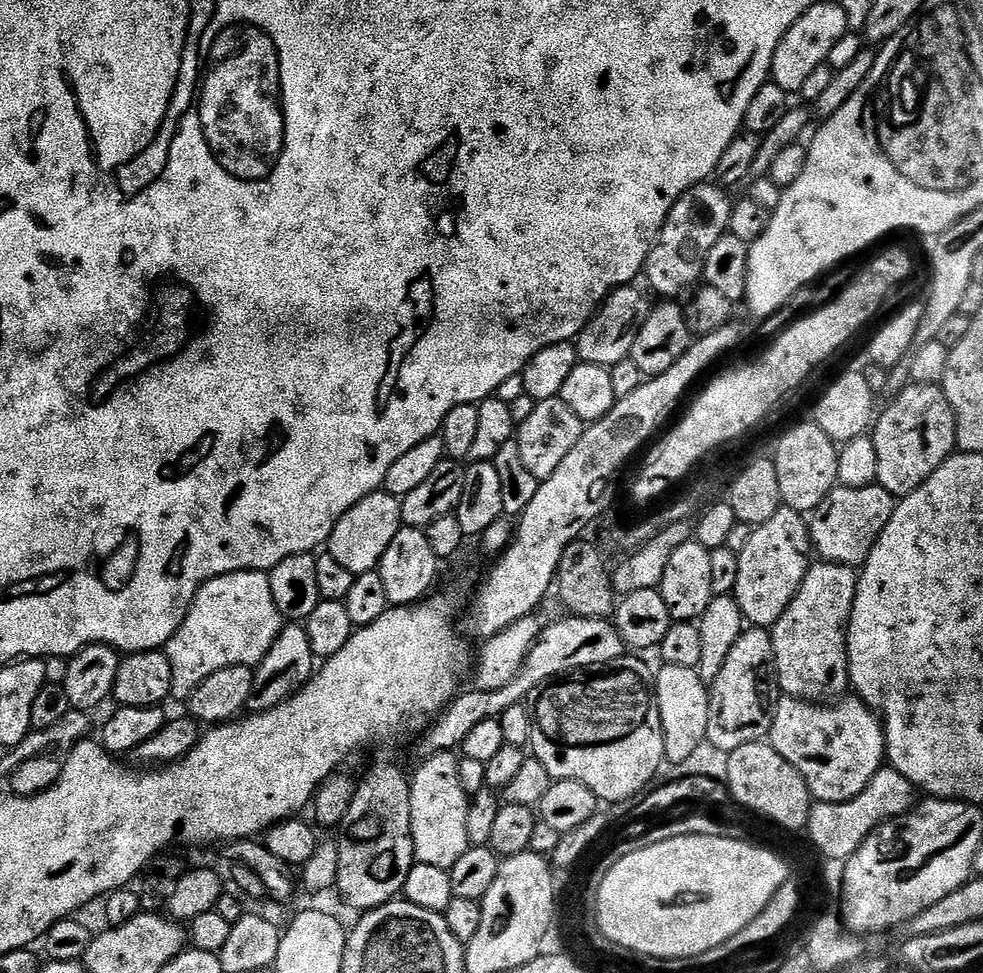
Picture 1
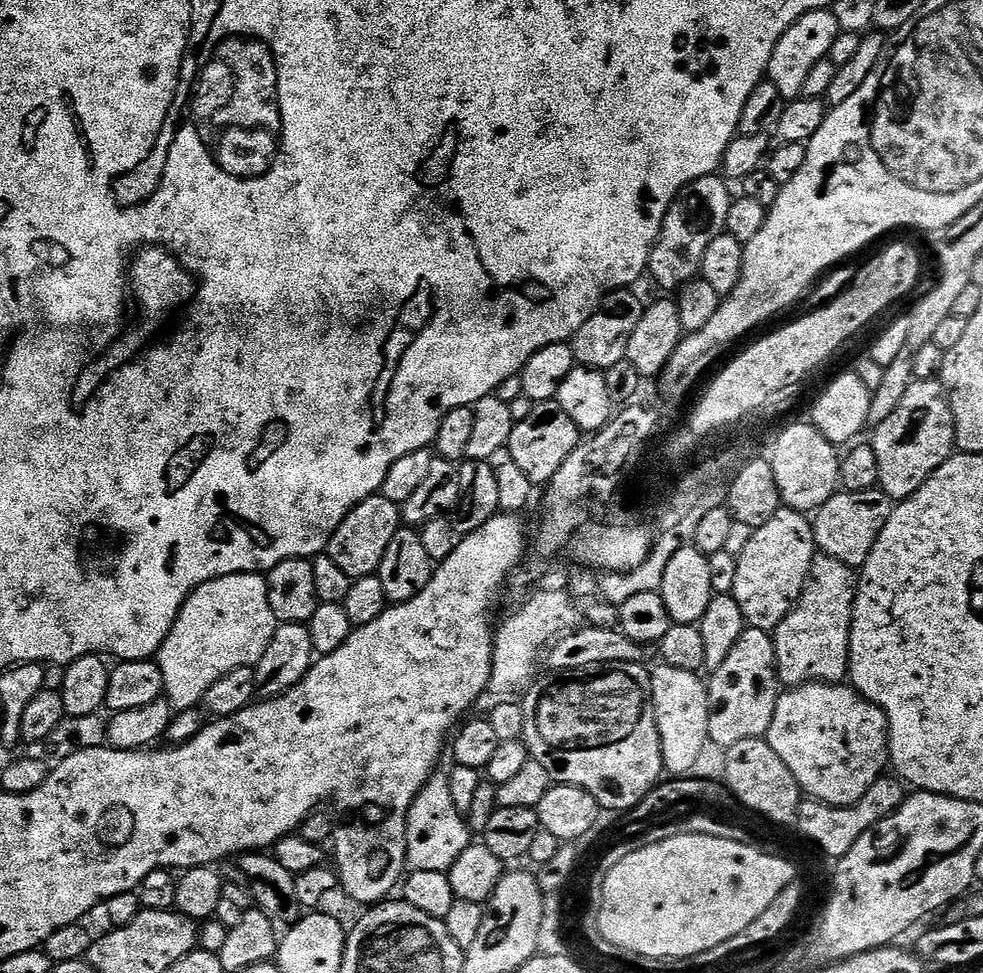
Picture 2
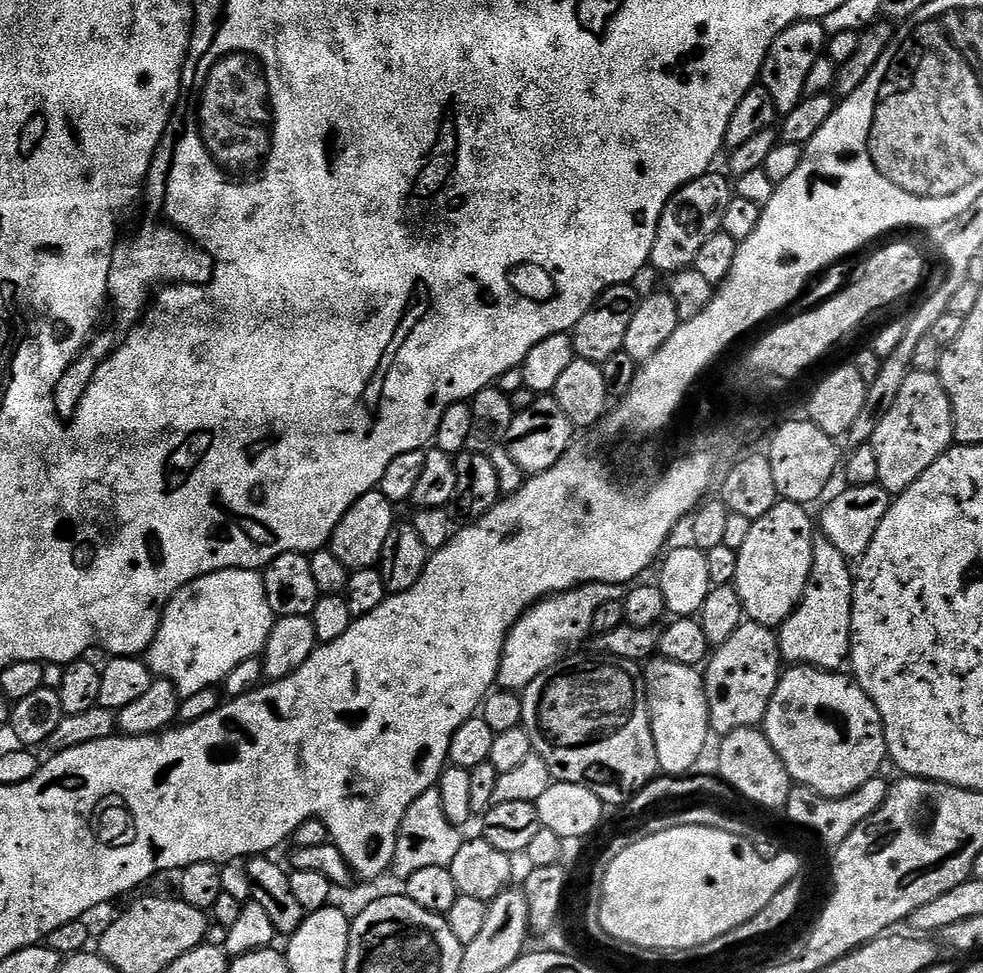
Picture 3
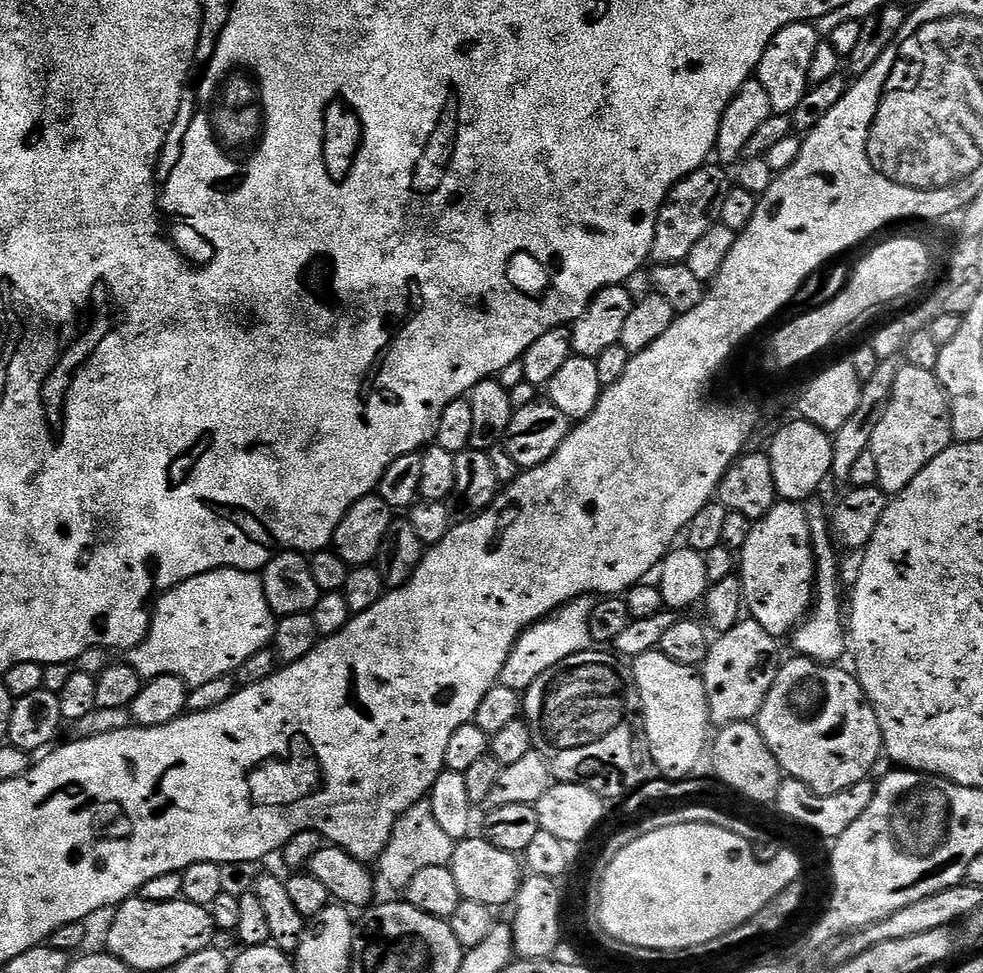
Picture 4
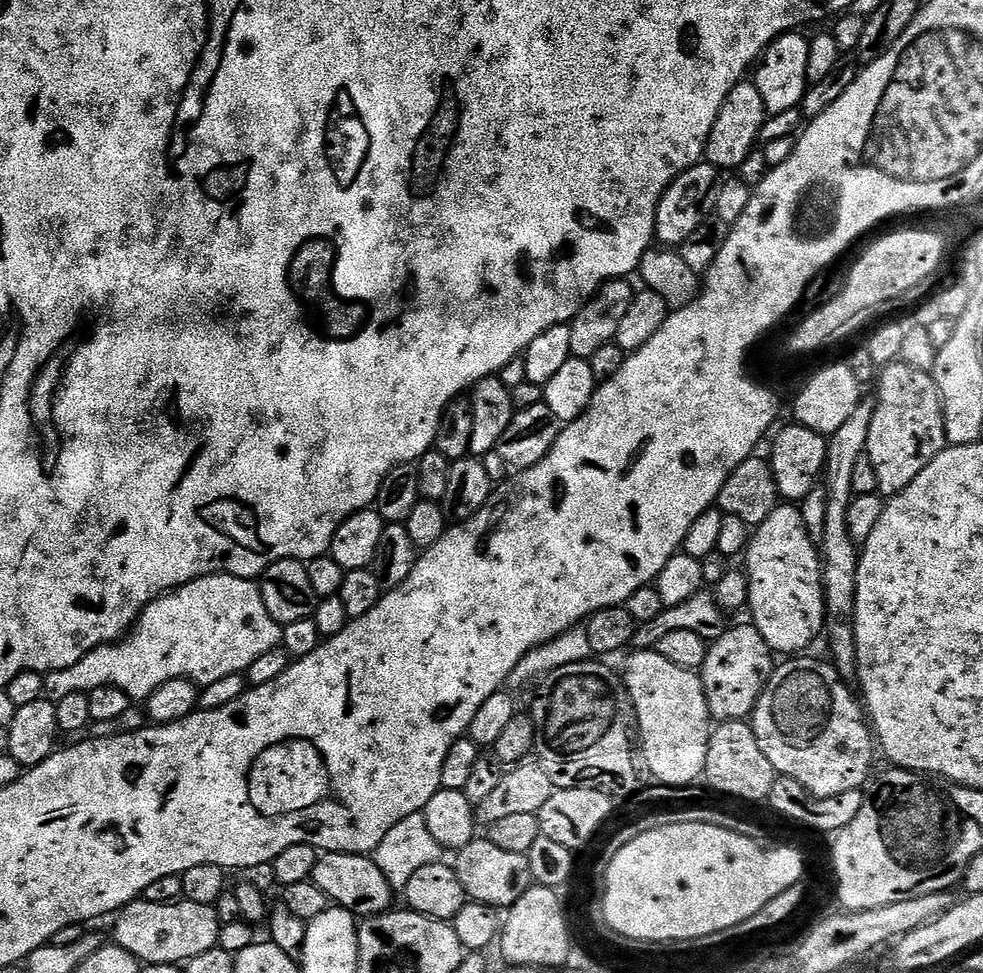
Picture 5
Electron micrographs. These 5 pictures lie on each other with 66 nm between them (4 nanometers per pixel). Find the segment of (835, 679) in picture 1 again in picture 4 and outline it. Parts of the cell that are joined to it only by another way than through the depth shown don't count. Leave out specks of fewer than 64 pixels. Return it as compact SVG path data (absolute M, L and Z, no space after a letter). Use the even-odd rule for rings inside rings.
M813 498L804 504L806 522L810 526L812 556L816 560L814 599L807 616L800 627L791 633L792 648L797 657L816 660L820 664L835 665L840 655L846 652L846 588L840 585L840 562L836 558L837 545L830 531L830 512L820 498Z

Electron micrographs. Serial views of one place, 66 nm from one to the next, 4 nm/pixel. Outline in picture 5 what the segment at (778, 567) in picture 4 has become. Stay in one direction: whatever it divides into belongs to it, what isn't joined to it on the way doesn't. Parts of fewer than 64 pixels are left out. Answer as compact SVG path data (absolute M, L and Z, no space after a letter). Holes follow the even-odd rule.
M792 502L777 503L771 514L755 525L746 545L748 554L748 602L747 611L752 611L751 623L766 638L766 642L776 654L800 654L816 640L816 635L825 631L824 627L824 585L822 583L822 561L817 541L806 530L799 507Z

